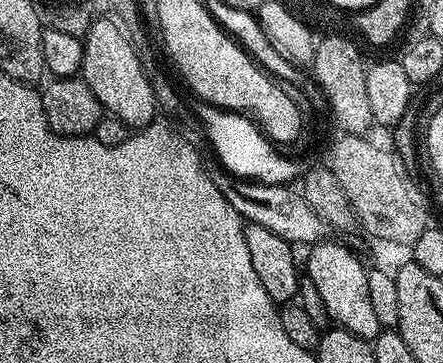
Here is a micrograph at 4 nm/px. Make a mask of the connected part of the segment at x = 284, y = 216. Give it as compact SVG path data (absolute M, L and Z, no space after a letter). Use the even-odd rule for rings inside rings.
M218 171L213 174L216 187L220 187L220 195L236 207L236 211L242 216L243 222L260 227L268 227L280 235L280 239L290 242L295 247L313 246L321 242L327 236L328 227L312 207L302 198L301 192L289 184L266 185L264 182L254 180L243 180L241 177L231 176L225 171ZM294 188L294 189L292 189Z

